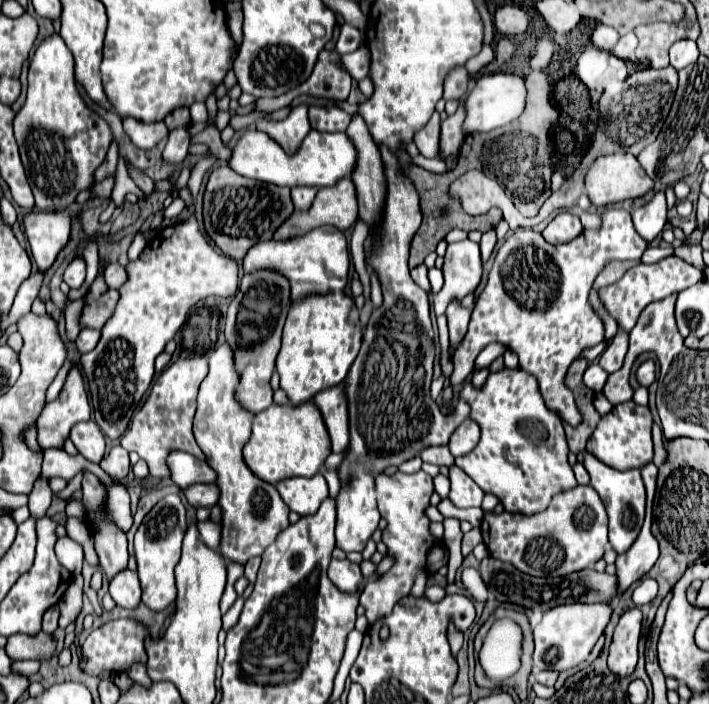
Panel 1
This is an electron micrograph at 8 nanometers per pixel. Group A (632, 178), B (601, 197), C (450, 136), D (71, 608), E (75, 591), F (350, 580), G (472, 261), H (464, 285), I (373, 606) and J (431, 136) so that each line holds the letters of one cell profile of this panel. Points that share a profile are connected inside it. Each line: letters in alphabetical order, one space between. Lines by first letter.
A B
C
D E
F
G H
I
J

